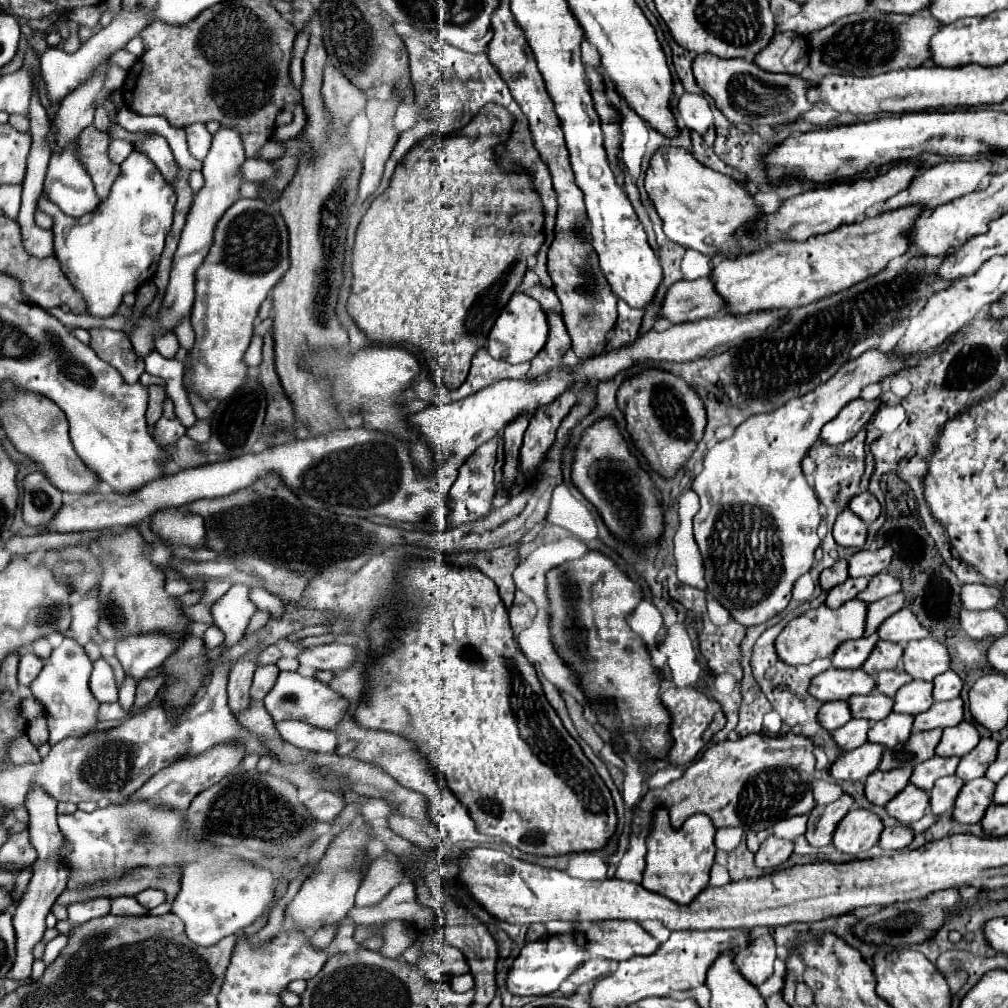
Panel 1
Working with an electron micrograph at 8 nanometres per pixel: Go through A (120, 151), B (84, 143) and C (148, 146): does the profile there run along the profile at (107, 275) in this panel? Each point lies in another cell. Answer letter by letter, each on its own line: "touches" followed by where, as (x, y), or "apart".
A: touches (127, 156)
B: touches (112, 183)
C: touches (155, 165)

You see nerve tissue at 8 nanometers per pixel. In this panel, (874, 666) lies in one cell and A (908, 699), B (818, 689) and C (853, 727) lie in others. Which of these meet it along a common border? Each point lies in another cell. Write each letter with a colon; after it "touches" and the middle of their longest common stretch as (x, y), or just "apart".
A: apart
B: touches (867, 672)
C: apart

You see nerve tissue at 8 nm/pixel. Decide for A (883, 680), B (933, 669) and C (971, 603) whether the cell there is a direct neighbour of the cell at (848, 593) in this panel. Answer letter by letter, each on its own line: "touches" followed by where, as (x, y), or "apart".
A: apart
B: apart
C: apart

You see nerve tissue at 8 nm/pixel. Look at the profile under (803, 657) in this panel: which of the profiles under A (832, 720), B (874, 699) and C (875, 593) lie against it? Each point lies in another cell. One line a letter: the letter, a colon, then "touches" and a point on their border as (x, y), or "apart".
A: apart
B: apart
C: touches (861, 600)

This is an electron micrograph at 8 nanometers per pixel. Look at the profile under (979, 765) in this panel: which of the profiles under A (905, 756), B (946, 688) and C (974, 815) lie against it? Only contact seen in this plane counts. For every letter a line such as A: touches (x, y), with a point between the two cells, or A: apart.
A: apart
B: apart
C: touches (973, 779)

